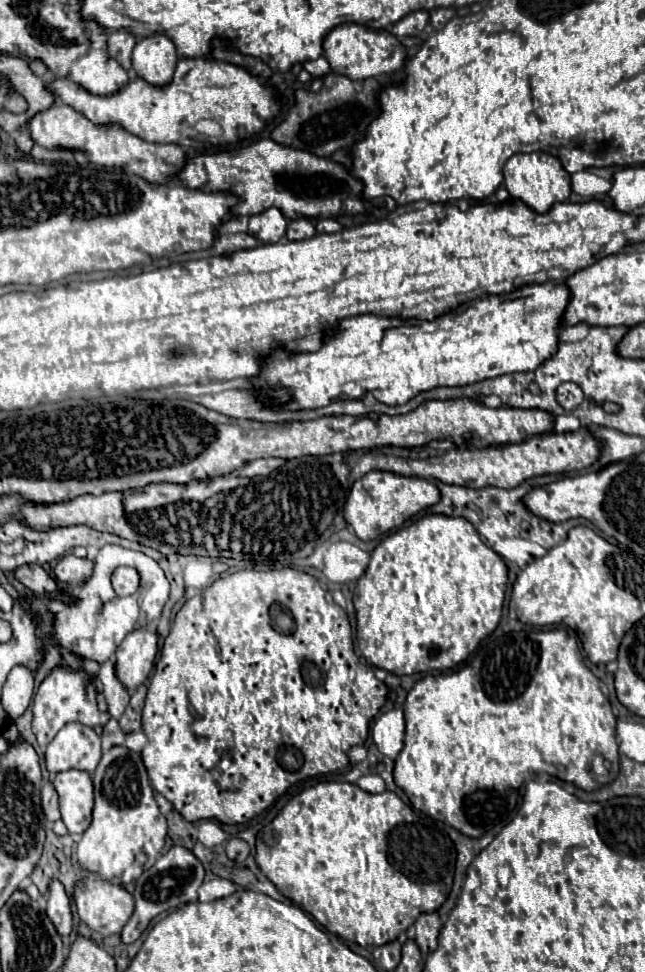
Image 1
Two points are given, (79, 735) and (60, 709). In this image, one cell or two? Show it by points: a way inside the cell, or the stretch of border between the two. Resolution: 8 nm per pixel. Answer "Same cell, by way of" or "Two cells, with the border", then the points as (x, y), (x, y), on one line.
Two cells, with the border (44, 748), (71, 722), (78, 722), (79, 724), (89, 726), (89, 728), (92, 728), (100, 735)

